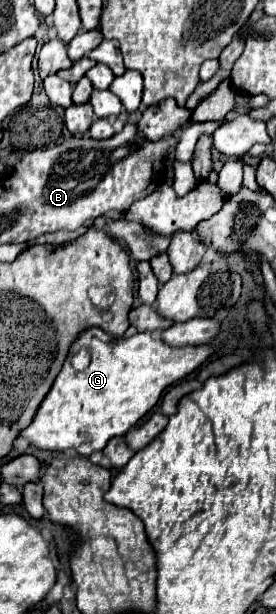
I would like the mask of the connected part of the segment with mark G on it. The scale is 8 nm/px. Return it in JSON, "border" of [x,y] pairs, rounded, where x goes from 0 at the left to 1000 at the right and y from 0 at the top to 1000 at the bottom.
{"border":[[[754,518],[623,528],[587,541],[601,560],[580,554],[580,541],[500,541],[478,550],[406,550],[370,534],[312,534],[268,554],[123,684],[72,707],[130,730],[174,736],[261,730],[290,743],[326,743],[341,733],[370,733],[406,710],[449,710],[486,697],[500,684],[565,661],[609,629],[710,603],[768,577],[768,567],[710,560],[746,560],[783,541],[790,524]]]}

